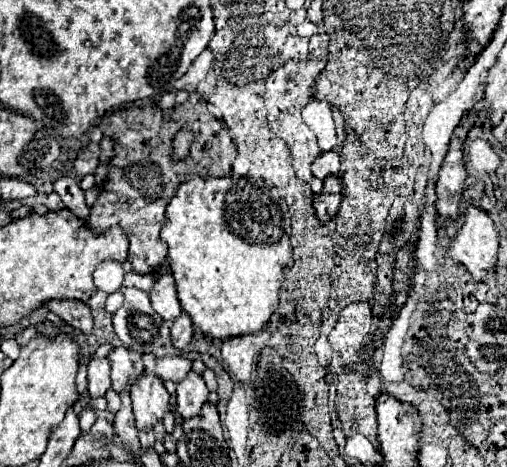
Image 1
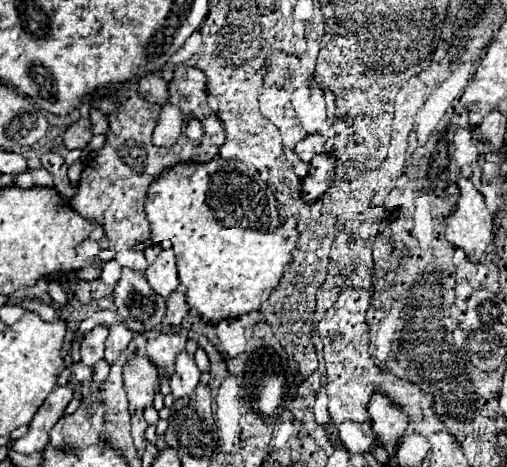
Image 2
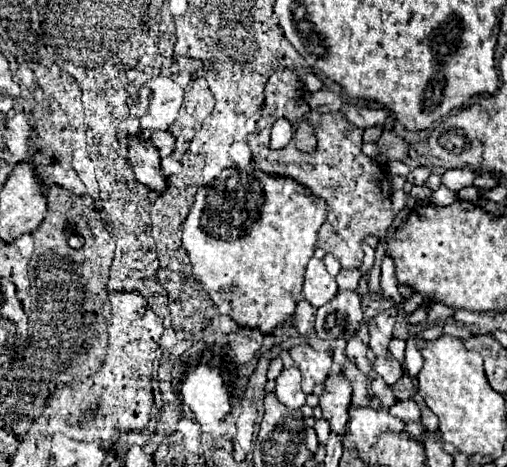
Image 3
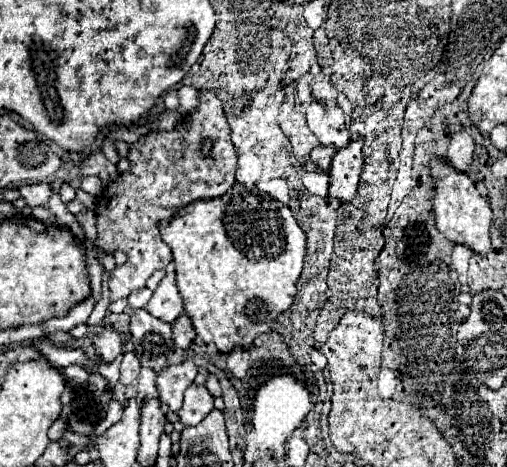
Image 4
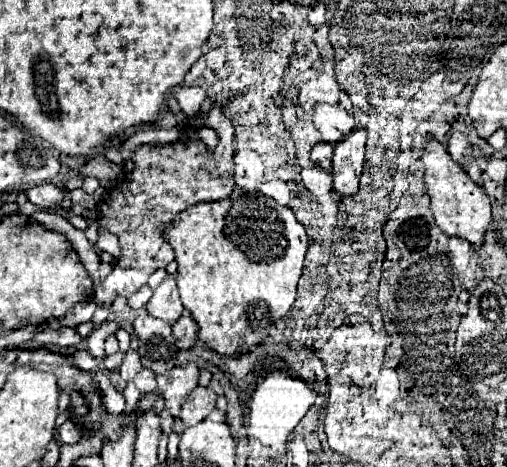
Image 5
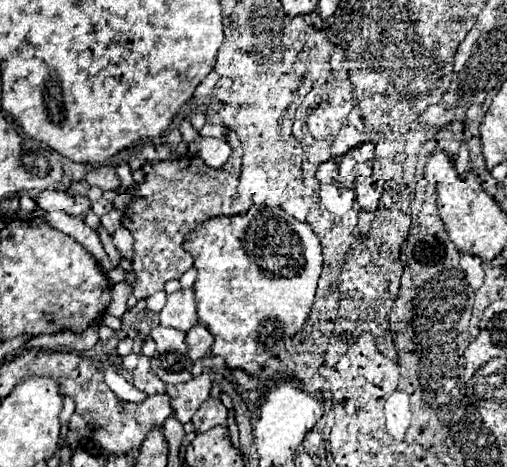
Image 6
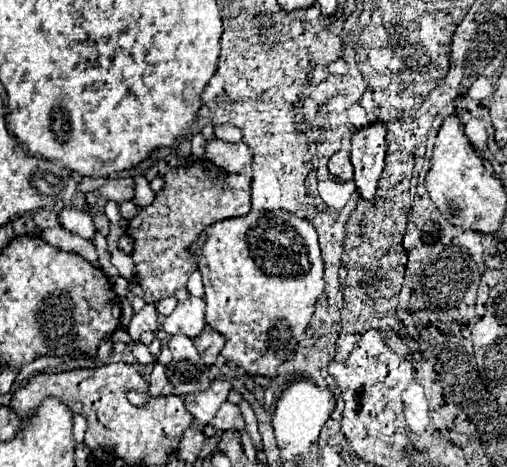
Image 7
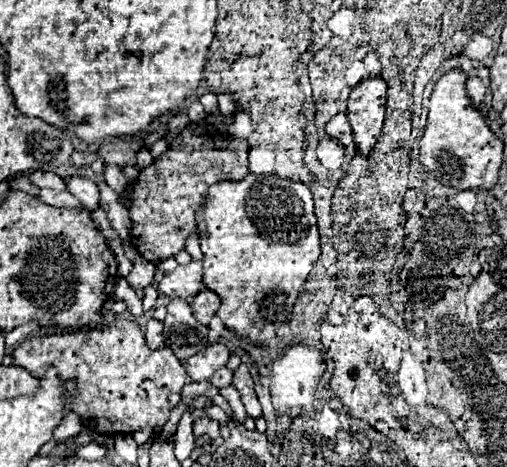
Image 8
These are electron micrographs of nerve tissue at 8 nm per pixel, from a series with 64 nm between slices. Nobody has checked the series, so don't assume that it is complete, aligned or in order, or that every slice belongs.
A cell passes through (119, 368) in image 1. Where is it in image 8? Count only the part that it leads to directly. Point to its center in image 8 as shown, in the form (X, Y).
(154, 331)

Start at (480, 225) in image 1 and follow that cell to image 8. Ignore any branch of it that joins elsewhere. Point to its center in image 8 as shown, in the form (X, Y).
(458, 149)

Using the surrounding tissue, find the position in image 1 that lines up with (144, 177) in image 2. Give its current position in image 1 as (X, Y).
(159, 199)

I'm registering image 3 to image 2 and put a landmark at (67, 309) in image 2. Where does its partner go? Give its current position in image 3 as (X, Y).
(414, 324)

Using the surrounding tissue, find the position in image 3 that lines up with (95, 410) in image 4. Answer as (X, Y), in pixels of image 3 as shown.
(390, 395)

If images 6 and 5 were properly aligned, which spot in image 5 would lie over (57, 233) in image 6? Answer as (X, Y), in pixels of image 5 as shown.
(40, 231)

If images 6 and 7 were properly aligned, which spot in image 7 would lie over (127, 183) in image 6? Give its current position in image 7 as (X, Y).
(140, 190)

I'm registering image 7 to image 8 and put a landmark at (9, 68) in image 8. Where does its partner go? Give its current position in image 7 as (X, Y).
(11, 109)

